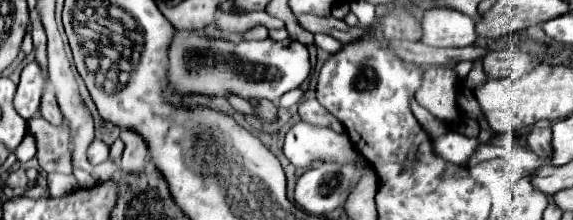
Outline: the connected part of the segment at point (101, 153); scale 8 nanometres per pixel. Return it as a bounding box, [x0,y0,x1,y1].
[87,139,109,165]

